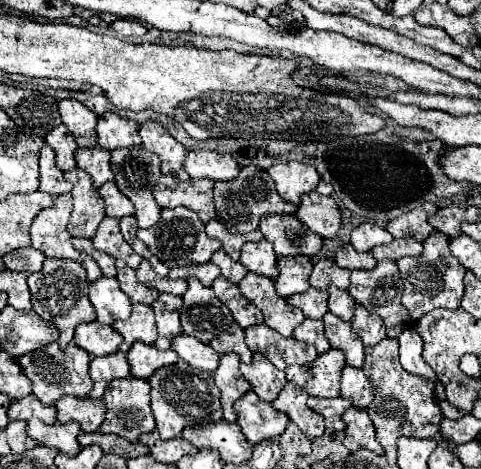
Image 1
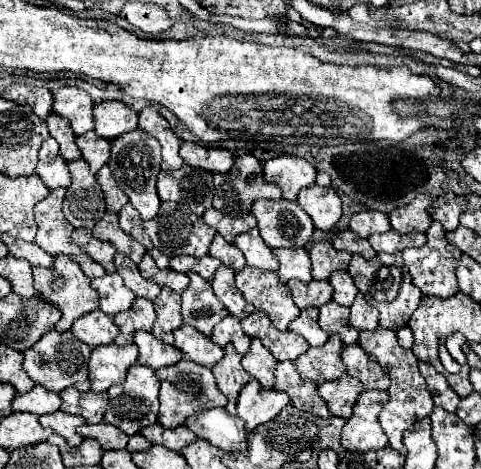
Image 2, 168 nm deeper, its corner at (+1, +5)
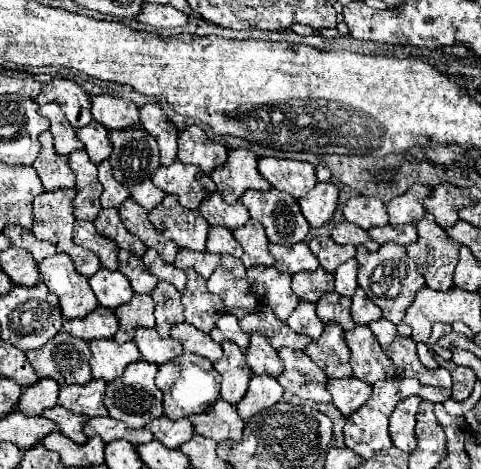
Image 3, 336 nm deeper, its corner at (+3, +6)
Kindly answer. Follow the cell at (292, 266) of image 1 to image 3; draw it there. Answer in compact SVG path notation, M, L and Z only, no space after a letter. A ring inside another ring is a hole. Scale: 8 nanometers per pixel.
M297 242L293 246L279 246L271 244L269 252L275 258L275 266L281 272L301 272L301 270L315 270L319 266L319 260L313 256L309 246L305 242Z

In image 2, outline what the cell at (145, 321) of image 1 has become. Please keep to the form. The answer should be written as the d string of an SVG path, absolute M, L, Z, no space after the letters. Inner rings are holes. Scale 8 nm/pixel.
M137 299L131 309L119 313L113 317L115 325L119 327L119 335L115 339L115 345L131 345L135 331L151 331L155 321L155 309L153 301L149 299Z

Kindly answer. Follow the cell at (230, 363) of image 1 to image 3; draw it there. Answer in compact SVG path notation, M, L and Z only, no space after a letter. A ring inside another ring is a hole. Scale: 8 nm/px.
M223 342L223 358L213 364L213 368L221 374L221 398L237 406L237 402L245 396L247 384L251 378L251 368L245 362L243 350L233 342Z

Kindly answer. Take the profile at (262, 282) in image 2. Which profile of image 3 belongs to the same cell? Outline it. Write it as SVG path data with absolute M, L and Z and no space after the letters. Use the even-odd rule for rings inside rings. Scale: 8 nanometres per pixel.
M275 266L247 268L247 282L259 302L273 308L279 320L287 320L299 304L297 294L291 290L291 274L279 272Z

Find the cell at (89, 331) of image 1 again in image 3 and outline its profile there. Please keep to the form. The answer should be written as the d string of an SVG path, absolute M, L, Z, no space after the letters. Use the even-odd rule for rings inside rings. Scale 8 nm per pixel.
M97 306L85 318L65 320L63 328L69 334L89 342L89 340L95 340L95 338L113 338L117 328L119 328L119 322L117 322L117 316L115 316L113 308Z

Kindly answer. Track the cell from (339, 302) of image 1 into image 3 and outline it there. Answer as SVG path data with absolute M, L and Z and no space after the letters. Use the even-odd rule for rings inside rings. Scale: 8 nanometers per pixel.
M347 260L335 272L335 292L343 296L353 296L357 288L357 260Z

